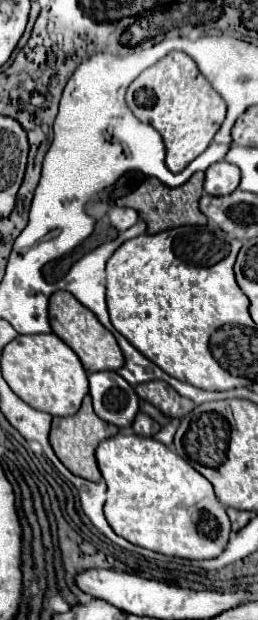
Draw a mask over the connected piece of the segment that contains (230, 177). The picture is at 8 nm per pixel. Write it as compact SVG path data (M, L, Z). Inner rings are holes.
M221 160L207 168L205 190L213 196L225 196L239 186L239 180L241 180L241 172L237 170L237 166Z

